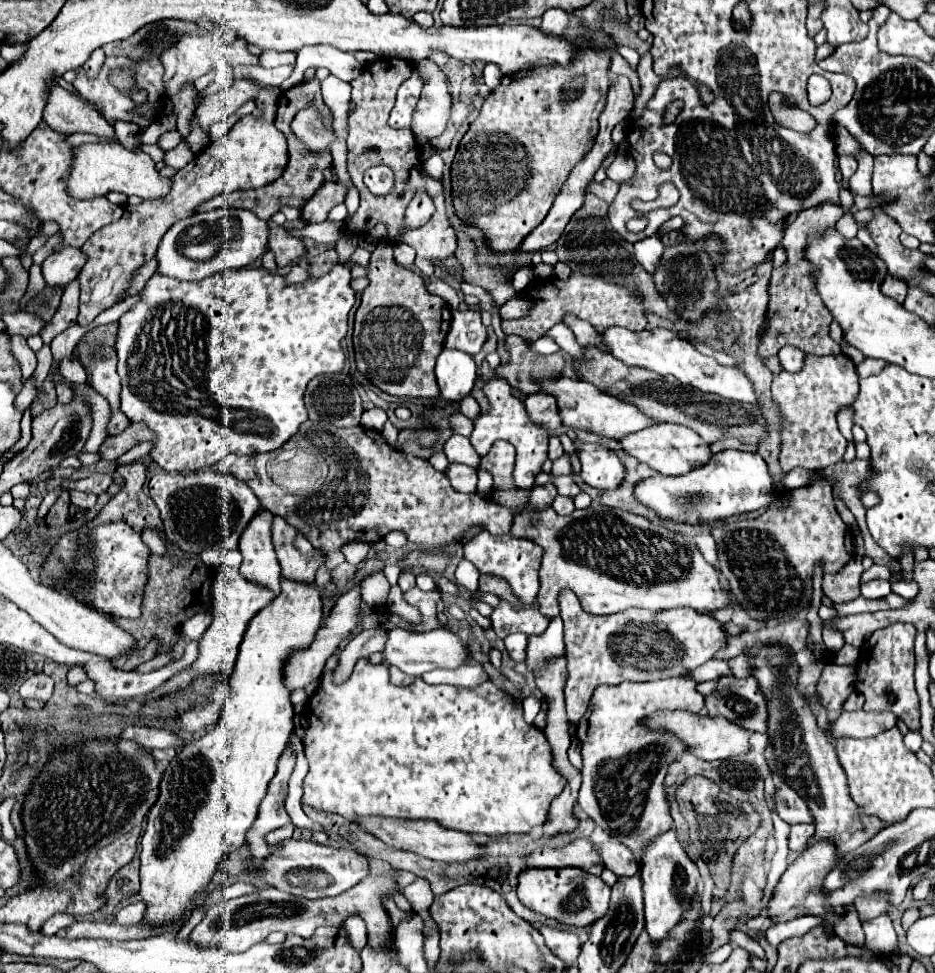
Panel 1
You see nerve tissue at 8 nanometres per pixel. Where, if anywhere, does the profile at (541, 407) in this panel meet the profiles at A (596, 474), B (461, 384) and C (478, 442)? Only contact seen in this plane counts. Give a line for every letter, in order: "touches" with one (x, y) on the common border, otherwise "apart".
A: apart
B: apart
C: touches (532, 418)

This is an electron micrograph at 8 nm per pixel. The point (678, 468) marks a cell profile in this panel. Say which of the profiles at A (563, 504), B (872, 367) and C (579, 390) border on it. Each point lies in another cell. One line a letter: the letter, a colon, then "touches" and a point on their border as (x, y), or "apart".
A: apart
B: apart
C: touches (638, 432)

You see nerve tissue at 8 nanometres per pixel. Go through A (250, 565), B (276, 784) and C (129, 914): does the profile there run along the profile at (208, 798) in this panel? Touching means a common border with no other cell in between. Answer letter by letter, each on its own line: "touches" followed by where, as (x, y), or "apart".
A: touches (280, 588)
B: touches (265, 793)
C: touches (146, 908)

